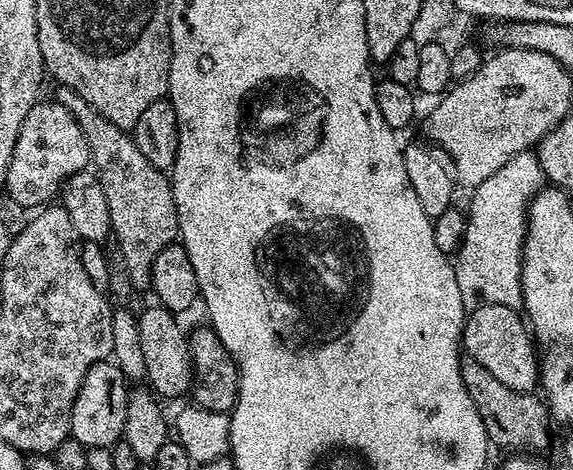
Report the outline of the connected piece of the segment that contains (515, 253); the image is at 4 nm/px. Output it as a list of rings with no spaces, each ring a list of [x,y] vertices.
[[[530,150],[515,154],[507,166],[495,170],[491,178],[479,182],[479,186],[472,189],[467,207],[465,221],[465,237],[452,261],[455,270],[455,282],[459,282],[459,298],[463,298],[463,306],[467,310],[494,304],[495,306],[511,306],[520,309],[521,299],[521,259],[525,249],[525,229],[529,222],[529,204],[542,188],[546,187],[545,172],[539,166],[536,151]]]

